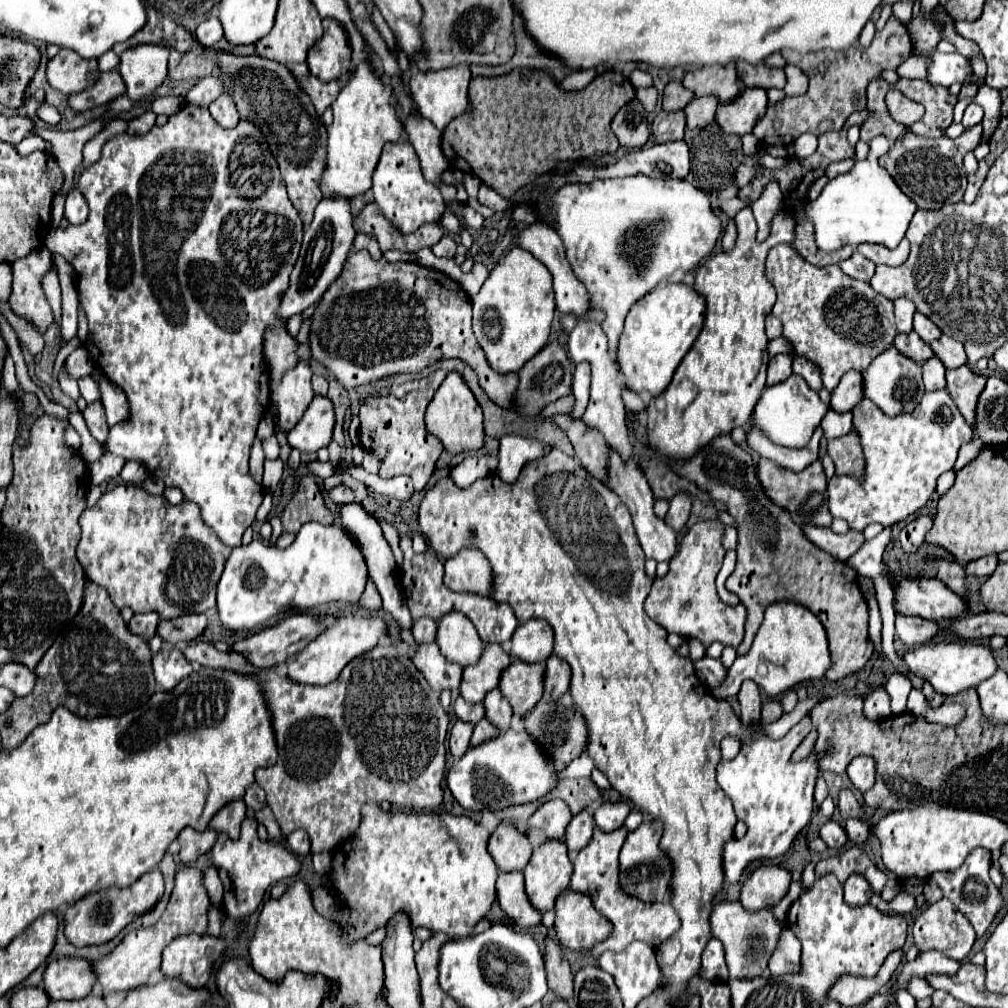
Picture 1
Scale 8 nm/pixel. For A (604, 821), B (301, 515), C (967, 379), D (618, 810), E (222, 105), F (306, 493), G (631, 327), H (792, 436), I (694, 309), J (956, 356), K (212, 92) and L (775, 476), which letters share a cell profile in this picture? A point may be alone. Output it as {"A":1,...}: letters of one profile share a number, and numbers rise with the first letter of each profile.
{"A":1,"B":2,"C":3,"D":1,"E":4,"F":2,"G":5,"H":6,"I":5,"J":7,"K":8,"L":9}

